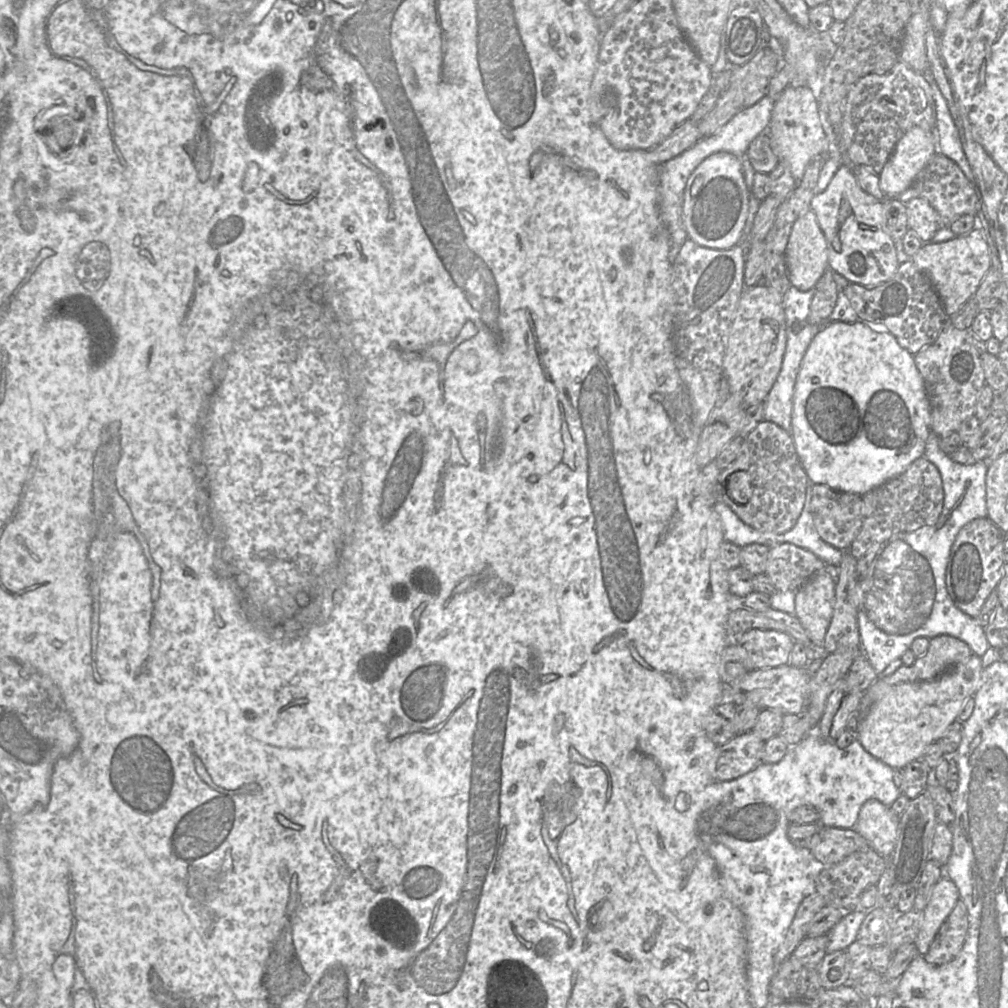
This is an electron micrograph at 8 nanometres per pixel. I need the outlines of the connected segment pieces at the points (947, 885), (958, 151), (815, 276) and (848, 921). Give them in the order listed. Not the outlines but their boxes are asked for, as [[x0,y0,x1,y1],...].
[[914,876,959,955],[930,83,974,183],[786,209,828,291],[827,910,868,953]]

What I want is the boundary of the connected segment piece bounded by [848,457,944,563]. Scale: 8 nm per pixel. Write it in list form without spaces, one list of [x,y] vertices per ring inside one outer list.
[[[921,457],[900,475],[862,496],[862,527],[849,552],[856,560],[871,563],[881,546],[894,534],[912,532],[937,522],[944,503],[942,479],[937,467]]]

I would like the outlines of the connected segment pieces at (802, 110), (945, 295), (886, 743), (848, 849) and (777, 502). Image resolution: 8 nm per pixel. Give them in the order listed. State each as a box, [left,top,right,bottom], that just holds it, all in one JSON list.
[[766,85,828,184],[911,226,991,316],[858,653,983,769],[808,826,867,865],[713,421,809,533]]

